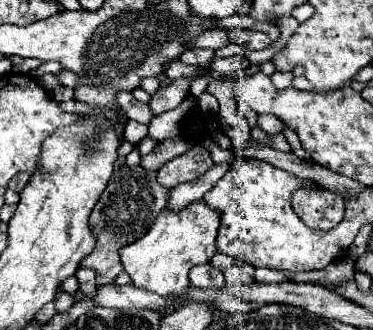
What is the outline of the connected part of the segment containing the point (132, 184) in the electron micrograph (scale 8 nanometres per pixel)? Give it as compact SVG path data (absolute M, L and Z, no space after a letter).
M126 165L116 167L114 177L110 179L108 187L100 195L100 201L90 213L90 231L96 237L96 247L80 263L82 267L96 271L98 285L108 285L114 281L118 273L122 273L122 263L118 257L120 247L126 247L138 241L142 235L146 235L146 231L152 227L158 213L164 209L166 193L168 191L162 189L162 185L158 185L154 171L146 173L142 171L140 165L134 169L128 169Z

